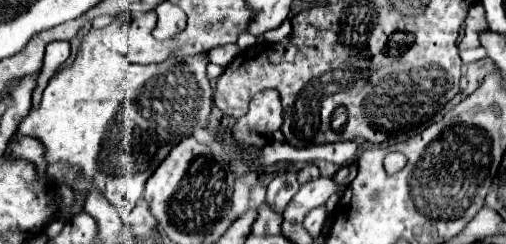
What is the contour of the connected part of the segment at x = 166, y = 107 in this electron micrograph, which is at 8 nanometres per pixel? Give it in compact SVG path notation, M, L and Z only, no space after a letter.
M90 31L84 35L80 51L74 63L54 75L44 89L38 107L30 107L28 115L20 121L16 129L18 135L28 135L44 145L46 177L54 183L66 183L72 169L78 169L72 181L72 189L84 197L92 191L102 193L114 207L132 209L142 197L144 183L154 173L154 169L164 161L166 153L182 141L182 137L192 135L196 127L208 125L212 87L206 79L206 57L190 57L184 61L170 59L158 65L134 65L118 51L104 45L104 31Z

